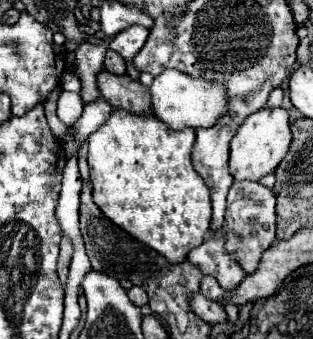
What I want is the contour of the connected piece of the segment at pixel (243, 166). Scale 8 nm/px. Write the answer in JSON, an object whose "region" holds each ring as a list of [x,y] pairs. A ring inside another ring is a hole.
{"region":[[[260,108],[250,114],[236,130],[230,142],[230,174],[234,180],[260,180],[266,174],[274,172],[280,160],[288,154],[292,132],[290,132],[290,112],[286,108]]]}

